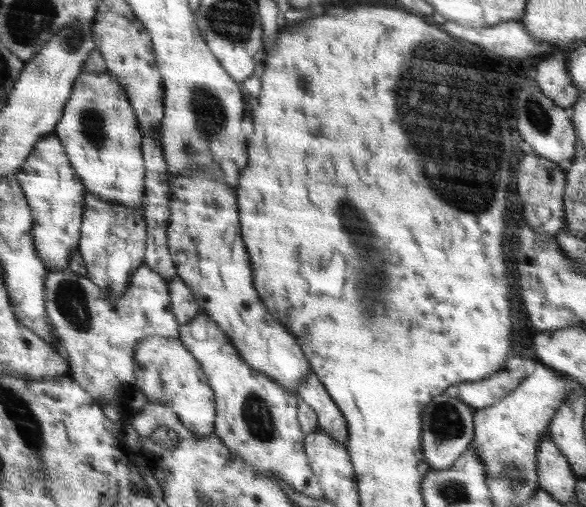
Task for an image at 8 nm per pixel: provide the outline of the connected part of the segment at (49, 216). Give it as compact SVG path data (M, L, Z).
M46 134L45 138L38 141L34 152L26 160L26 164L18 180L27 192L35 220L34 234L41 257L46 261L46 267L66 269L74 258L74 251L81 247L83 224L86 210L85 181L74 167L66 145L61 136Z

